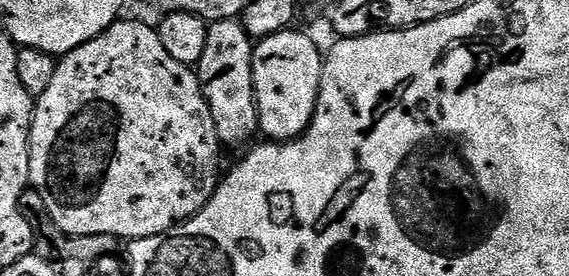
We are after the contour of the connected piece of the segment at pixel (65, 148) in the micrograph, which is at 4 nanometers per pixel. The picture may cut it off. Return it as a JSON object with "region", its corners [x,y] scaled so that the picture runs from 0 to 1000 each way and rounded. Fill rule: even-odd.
{"region":[[[207,72],[192,94],[174,130],[167,130],[153,159],[146,159],[139,174],[132,174],[123,196],[112,199],[100,228],[100,257],[90,286],[83,333],[76,333],[76,348],[63,359],[58,388],[58,446],[54,449],[54,478],[51,482],[51,652],[56,685],[69,696],[69,710],[76,710],[76,739],[83,739],[83,768],[90,768],[90,797],[97,797],[97,812],[104,812],[104,826],[111,826],[111,841],[118,841],[125,855],[174,855],[183,848],[186,866],[213,862],[211,870],[232,870],[237,862],[257,862],[258,855],[279,855],[290,848],[302,819],[315,819],[332,790],[341,790],[357,750],[371,725],[371,710],[381,692],[381,663],[392,641],[392,612],[388,616],[388,543],[392,522],[385,507],[385,478],[378,464],[378,435],[371,420],[371,391],[360,359],[360,333],[353,293],[346,283],[344,264],[334,243],[315,232],[315,217],[308,217],[308,203],[301,203],[301,188],[293,188],[293,174],[286,174],[286,145],[279,145],[274,105],[255,80],[218,80]]]}

